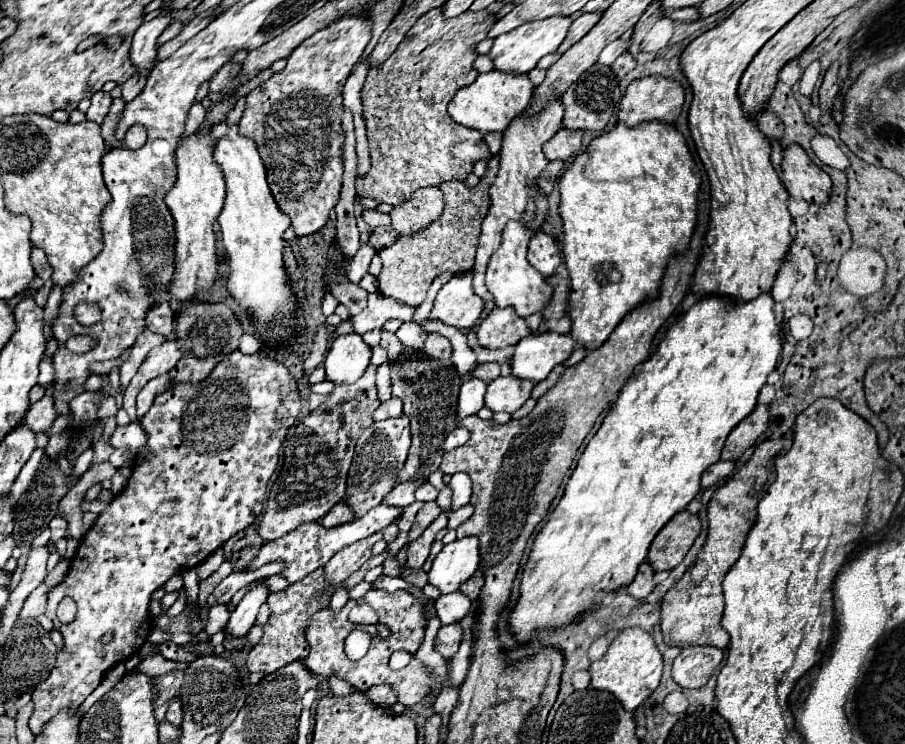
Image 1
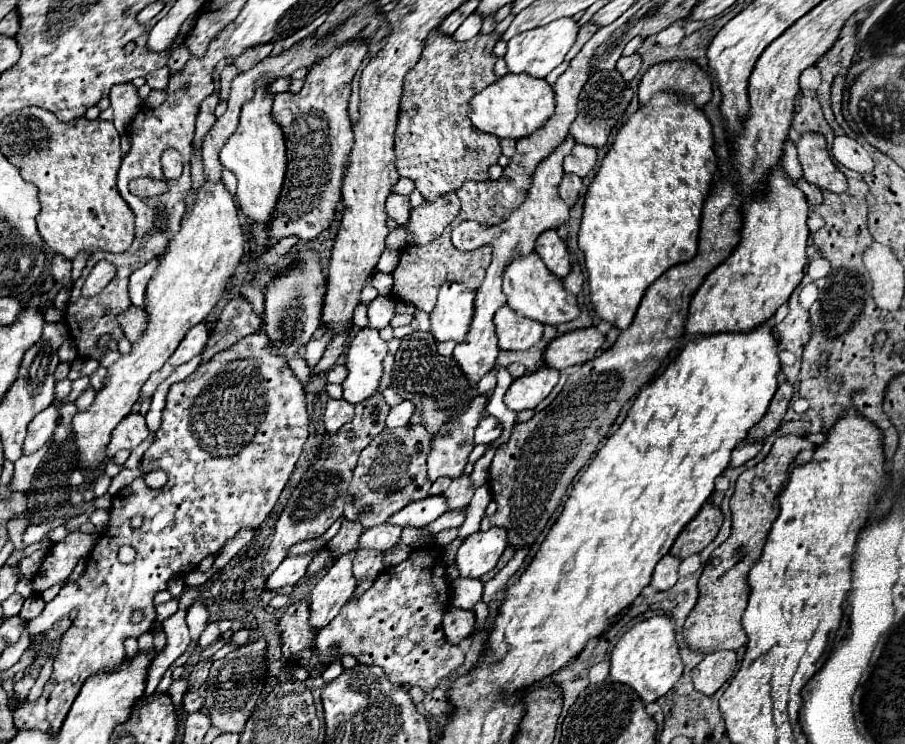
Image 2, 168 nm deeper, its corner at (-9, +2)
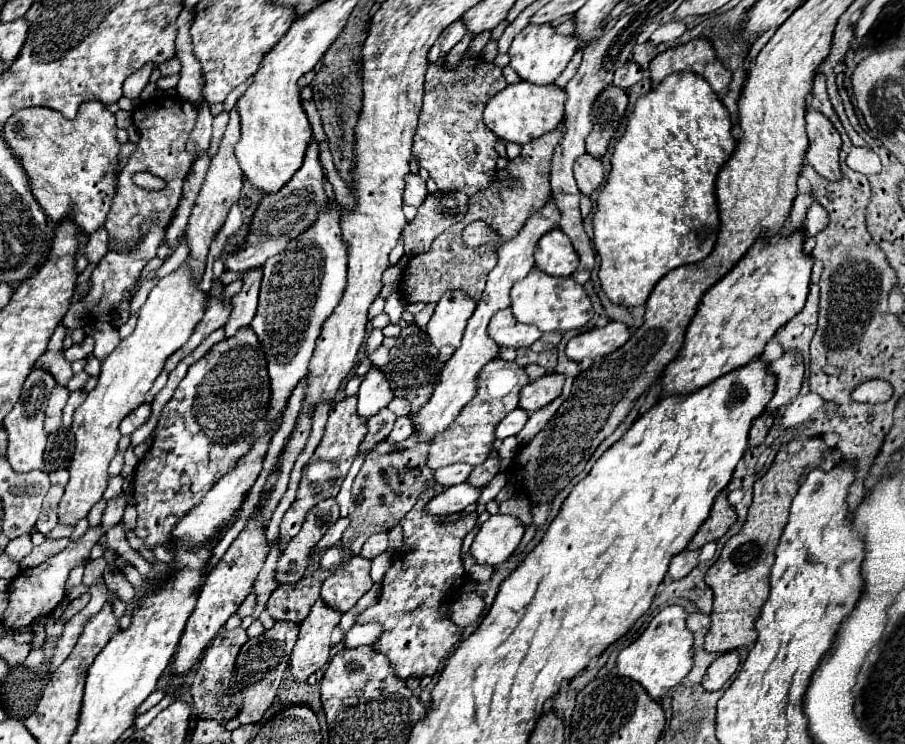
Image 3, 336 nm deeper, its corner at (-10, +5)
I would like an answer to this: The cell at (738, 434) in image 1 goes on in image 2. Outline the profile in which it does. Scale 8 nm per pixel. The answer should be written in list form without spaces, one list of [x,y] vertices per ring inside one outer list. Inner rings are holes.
[[[782,381],[778,385],[776,395],[770,401],[770,407],[768,407],[766,415],[750,429],[750,433],[748,433],[746,439],[748,441],[764,441],[766,437],[770,437],[778,429],[778,425],[780,425],[780,421],[782,421],[782,417],[786,413],[786,407],[790,403],[790,399],[792,399],[792,385],[788,381]]]

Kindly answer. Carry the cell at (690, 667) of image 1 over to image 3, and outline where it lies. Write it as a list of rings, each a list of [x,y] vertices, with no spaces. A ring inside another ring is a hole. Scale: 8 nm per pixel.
[[[733,650],[733,652],[725,652],[725,654],[719,654],[715,658],[715,662],[707,668],[705,672],[705,678],[703,678],[703,688],[707,692],[715,692],[715,690],[721,690],[723,684],[737,672],[739,668],[739,654]]]

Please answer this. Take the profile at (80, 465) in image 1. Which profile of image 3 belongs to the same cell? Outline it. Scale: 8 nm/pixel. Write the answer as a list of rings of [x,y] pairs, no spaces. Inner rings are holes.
[[[27,532],[27,534],[21,534],[21,536],[13,538],[9,542],[9,546],[7,546],[5,552],[11,556],[11,560],[21,562],[21,558],[31,552],[31,548],[33,548],[33,544],[31,544],[31,532]]]

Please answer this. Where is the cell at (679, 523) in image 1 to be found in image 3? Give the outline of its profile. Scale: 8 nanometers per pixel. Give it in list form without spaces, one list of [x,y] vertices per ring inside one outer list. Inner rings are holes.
[[[719,494],[717,500],[715,500],[715,504],[713,504],[713,508],[711,508],[709,518],[699,528],[699,534],[693,536],[693,540],[689,542],[687,550],[699,550],[707,542],[719,540],[735,524],[735,520],[737,520],[737,514],[735,514],[733,506],[729,504],[727,494]]]

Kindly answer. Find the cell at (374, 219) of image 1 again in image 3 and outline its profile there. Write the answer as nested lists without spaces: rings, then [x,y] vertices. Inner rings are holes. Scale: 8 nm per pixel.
[[[407,174],[405,176],[405,196],[403,196],[403,202],[417,208],[417,206],[421,206],[425,196],[427,196],[425,180],[419,174]]]

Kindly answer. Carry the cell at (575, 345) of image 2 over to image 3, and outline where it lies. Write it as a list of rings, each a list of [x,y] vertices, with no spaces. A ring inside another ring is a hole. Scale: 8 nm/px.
[[[609,322],[603,328],[593,328],[585,334],[571,338],[565,348],[565,354],[577,362],[581,362],[583,358],[607,356],[607,354],[619,350],[629,338],[631,338],[631,330],[627,324]]]

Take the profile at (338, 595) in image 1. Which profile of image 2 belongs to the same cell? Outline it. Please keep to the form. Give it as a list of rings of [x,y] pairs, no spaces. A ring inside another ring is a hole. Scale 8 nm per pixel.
[[[360,549],[356,559],[354,559],[354,577],[356,581],[366,581],[366,579],[376,579],[384,571],[382,563],[382,551],[368,551]]]

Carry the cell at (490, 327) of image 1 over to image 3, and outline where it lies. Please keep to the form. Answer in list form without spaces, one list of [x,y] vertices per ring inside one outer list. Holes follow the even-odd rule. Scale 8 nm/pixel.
[[[499,310],[489,322],[489,338],[495,340],[499,346],[513,346],[513,348],[527,348],[535,340],[541,338],[537,326],[521,324],[513,318],[511,310]]]

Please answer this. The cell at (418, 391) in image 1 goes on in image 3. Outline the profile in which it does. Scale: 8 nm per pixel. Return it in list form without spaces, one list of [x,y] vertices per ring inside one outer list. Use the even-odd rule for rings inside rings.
[[[411,324],[411,326],[405,326],[401,330],[401,334],[397,338],[397,344],[391,348],[391,360],[381,370],[383,370],[391,390],[401,392],[403,396],[407,396],[407,400],[411,404],[411,412],[415,412],[431,398],[433,386],[439,380],[441,368],[443,368],[443,364],[437,358],[437,348],[429,342],[425,330]]]

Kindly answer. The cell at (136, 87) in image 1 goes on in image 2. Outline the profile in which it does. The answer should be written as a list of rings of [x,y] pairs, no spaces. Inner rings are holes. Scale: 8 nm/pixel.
[[[168,67],[156,69],[156,71],[152,71],[152,73],[146,75],[146,85],[150,89],[164,89],[166,83],[168,83],[168,77],[170,77],[170,69]]]

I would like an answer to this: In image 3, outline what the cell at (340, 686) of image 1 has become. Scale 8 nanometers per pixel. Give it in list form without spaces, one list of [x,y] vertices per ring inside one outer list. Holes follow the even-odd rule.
[[[355,624],[345,638],[345,646],[347,648],[355,648],[355,646],[373,646],[373,640],[377,640],[383,634],[381,624]]]

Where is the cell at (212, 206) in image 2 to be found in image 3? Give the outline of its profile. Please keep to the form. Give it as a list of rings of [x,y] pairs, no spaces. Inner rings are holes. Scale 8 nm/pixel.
[[[177,268],[151,290],[147,302],[139,310],[137,328],[129,338],[121,340],[119,346],[103,362],[97,386],[89,392],[87,400],[75,410],[73,416],[71,430],[75,432],[75,454],[69,466],[71,476],[57,510],[59,524],[75,526],[79,520],[87,518],[91,508],[103,498],[109,482],[107,468],[117,454],[121,438],[121,420],[141,402],[145,402],[145,396],[155,378],[161,374],[165,360],[193,334],[193,326],[205,312],[205,302],[207,296],[201,294],[199,284],[193,284],[189,268]]]

